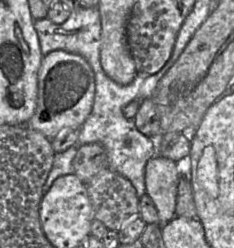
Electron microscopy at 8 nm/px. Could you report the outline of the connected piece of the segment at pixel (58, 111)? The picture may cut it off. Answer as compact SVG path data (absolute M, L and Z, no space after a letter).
M54 50L43 56L38 70L37 105L32 117L23 125L40 132L52 140L65 129L80 129L92 111L95 97L94 72L89 63L79 54Z

